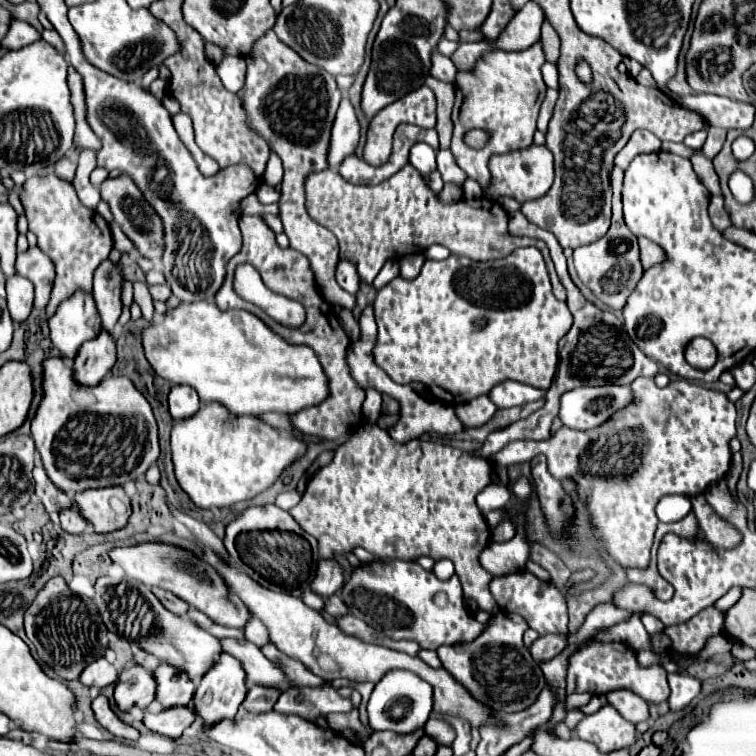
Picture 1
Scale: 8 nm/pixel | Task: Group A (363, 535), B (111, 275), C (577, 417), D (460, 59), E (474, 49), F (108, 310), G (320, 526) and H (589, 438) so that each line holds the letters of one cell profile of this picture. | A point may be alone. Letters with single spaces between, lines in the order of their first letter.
A G
B F
C
D E
H

